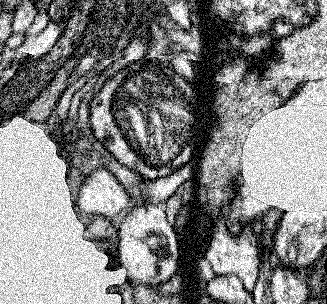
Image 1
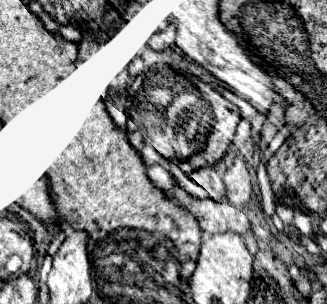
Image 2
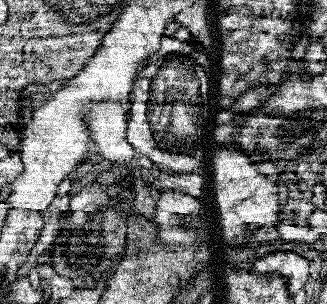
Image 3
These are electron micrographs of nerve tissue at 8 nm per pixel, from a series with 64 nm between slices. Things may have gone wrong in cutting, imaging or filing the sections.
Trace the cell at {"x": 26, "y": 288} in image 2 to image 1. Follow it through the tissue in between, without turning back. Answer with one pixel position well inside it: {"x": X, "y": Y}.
{"x": 288, "y": 293}

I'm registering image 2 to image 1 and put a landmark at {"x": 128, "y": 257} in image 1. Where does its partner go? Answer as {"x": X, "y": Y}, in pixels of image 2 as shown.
{"x": 244, "y": 297}

